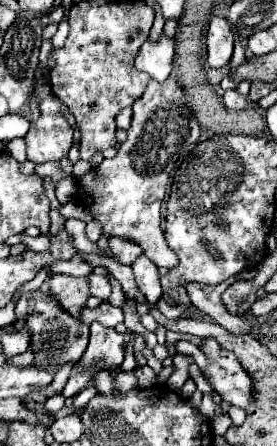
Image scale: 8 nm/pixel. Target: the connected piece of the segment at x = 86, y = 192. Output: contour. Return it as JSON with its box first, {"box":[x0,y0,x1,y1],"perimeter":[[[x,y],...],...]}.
{"box":[75,78,199,270],"perimeter":[[[175,78],[165,82],[151,80],[141,98],[133,102],[133,120],[127,142],[113,158],[105,158],[85,176],[75,180],[77,200],[85,204],[93,220],[103,224],[103,234],[131,240],[143,248],[159,268],[171,270],[177,262],[161,230],[161,202],[167,192],[171,172],[179,168],[199,138],[199,124],[185,104],[181,86]]]}

